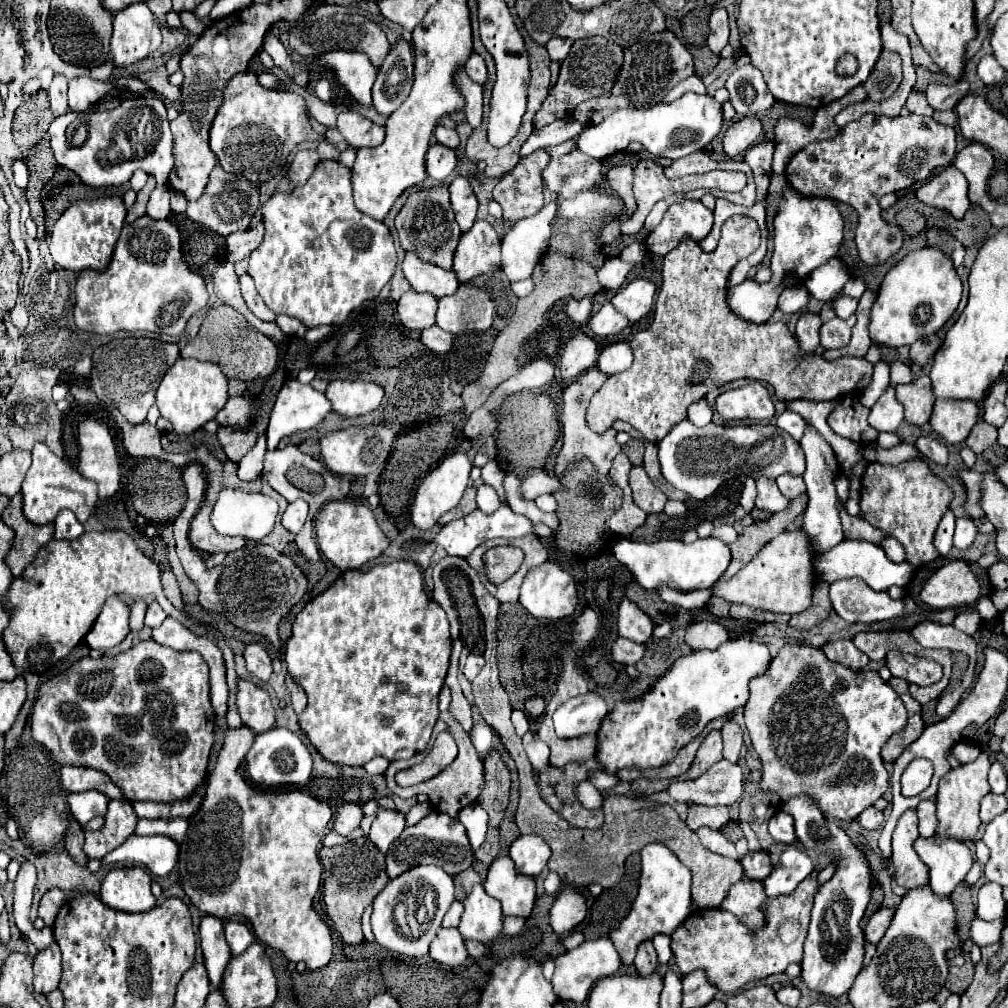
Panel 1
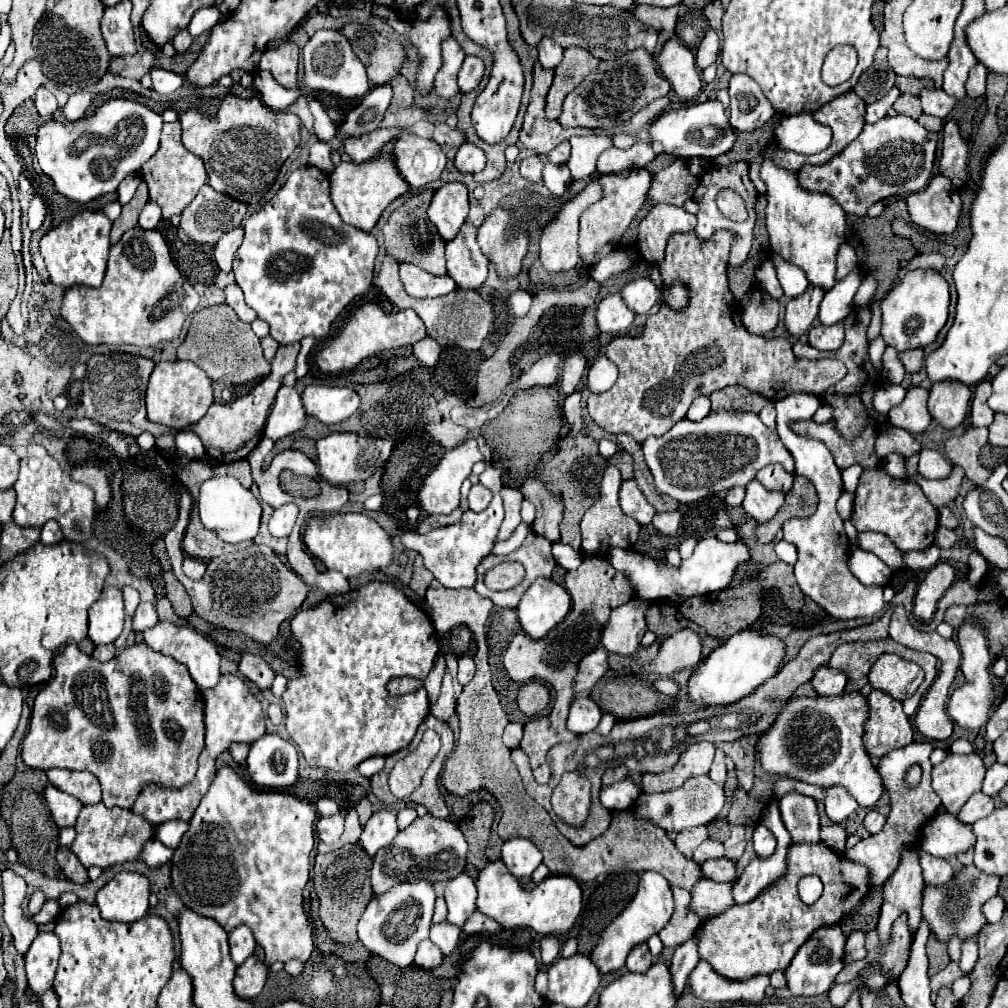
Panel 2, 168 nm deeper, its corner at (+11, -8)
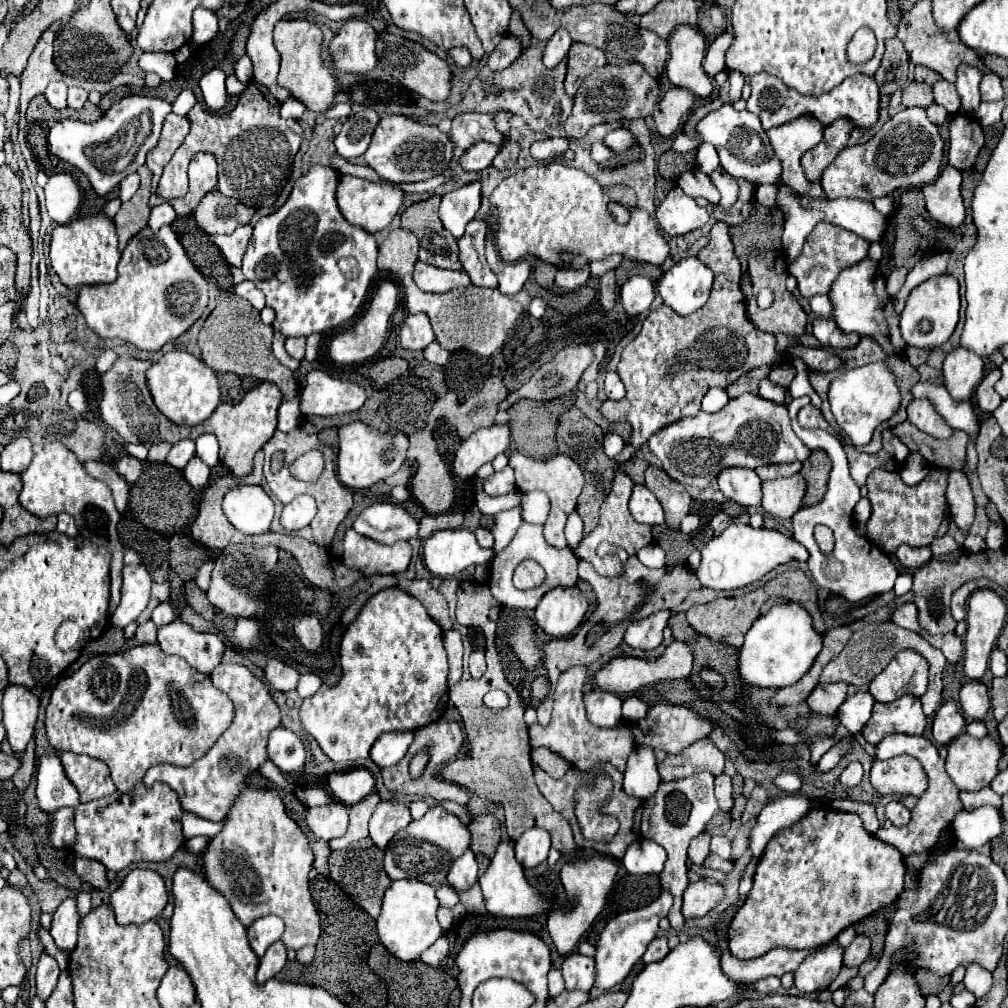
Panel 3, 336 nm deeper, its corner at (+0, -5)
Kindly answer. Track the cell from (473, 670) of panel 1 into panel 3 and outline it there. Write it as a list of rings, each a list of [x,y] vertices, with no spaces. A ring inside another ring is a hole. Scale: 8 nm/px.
[[[481,650],[471,652],[469,656],[469,672],[473,678],[481,678],[485,674],[485,654]]]

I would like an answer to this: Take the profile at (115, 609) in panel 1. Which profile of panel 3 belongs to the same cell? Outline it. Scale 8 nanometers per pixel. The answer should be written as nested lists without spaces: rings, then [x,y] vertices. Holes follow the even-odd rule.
[[[125,566],[121,600],[109,614],[109,626],[125,628],[127,624],[135,622],[149,602],[149,590],[151,590],[151,578],[145,566]]]

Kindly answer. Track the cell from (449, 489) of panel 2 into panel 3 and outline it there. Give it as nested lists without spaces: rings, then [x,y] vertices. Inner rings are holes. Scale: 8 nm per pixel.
[[[489,426],[473,432],[455,452],[451,474],[459,482],[469,480],[483,464],[509,448],[509,426]]]

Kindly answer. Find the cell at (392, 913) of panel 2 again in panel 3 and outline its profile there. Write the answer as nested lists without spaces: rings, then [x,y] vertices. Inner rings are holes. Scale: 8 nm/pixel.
[[[397,880],[391,882],[391,886],[385,890],[381,914],[377,918],[377,934],[381,944],[397,956],[399,960],[411,962],[421,956],[425,948],[429,948],[443,932],[437,922],[437,910],[439,900],[435,896],[435,888],[423,882],[409,882],[409,880]]]

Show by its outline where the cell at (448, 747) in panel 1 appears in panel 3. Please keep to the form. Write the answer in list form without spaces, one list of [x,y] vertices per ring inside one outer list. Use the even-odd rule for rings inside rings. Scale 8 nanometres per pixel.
[[[421,750],[421,752],[417,752],[417,754],[413,756],[413,760],[409,762],[409,772],[411,772],[413,780],[421,778],[421,774],[425,772],[425,768],[427,768],[427,764],[429,764],[429,758],[431,758],[429,750]]]

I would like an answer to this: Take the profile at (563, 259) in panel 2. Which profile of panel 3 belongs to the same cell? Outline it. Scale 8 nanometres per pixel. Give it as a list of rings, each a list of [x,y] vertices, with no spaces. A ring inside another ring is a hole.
[[[581,268],[581,270],[557,270],[557,276],[555,276],[555,284],[559,288],[565,288],[565,290],[575,290],[579,286],[583,286],[589,278],[589,268]]]

